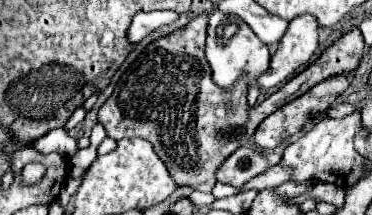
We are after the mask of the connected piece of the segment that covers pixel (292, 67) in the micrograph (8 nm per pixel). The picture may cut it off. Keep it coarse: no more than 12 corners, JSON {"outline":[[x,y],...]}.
{"outline":[[313,16],[289,22],[259,88],[275,88],[317,50]]}

